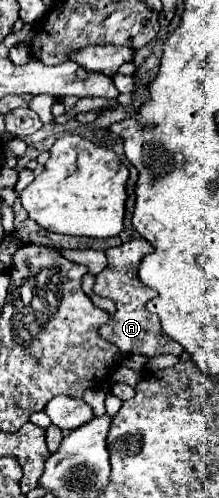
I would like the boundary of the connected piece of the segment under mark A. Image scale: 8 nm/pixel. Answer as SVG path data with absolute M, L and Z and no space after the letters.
M139 238L139 240L129 240L117 248L109 248L105 254L107 254L107 268L97 274L95 278L95 288L93 292L97 296L105 296L105 298L111 298L117 306L117 312L111 316L111 320L107 324L103 324L103 328L99 328L99 336L103 336L103 340L115 344L121 352L125 354L145 354L145 356L157 356L157 354L173 354L173 356L181 356L183 354L183 346L181 344L175 344L175 340L171 340L163 330L161 330L161 324L159 324L159 318L151 312L147 312L145 304L157 296L155 290L147 288L139 276L137 276L137 270L139 270L139 264L143 260L145 254L153 252L153 246Z

